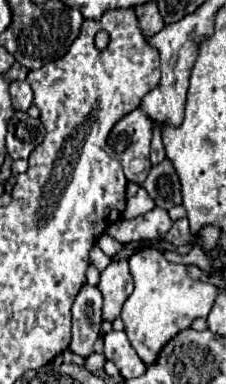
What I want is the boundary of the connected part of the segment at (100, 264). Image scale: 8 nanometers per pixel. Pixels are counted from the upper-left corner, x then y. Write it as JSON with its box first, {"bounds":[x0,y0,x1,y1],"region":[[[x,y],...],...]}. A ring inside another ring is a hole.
{"bounds":[89,245,112,272],"region":[[[97,245],[93,246],[89,257],[90,263],[94,265],[100,272],[103,271],[112,262],[112,258],[106,256]]]}

